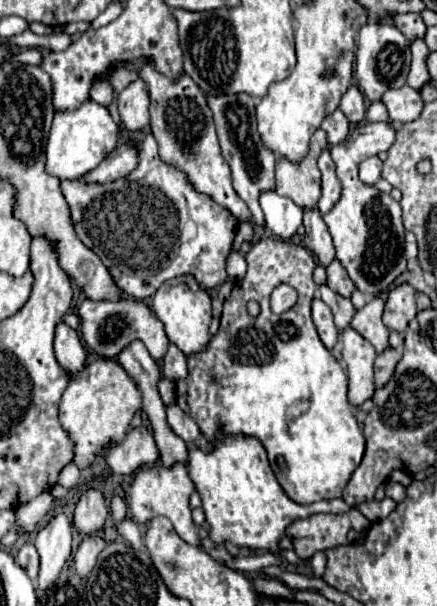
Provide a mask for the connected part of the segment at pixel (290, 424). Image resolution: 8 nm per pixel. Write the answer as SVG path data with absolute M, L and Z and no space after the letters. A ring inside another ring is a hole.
M267 236L245 254L245 260L249 266L247 274L235 282L231 296L223 304L219 332L209 340L205 350L187 356L189 374L177 382L177 404L197 422L205 438L213 438L217 426L223 426L229 434L259 438L269 454L277 482L293 502L311 504L325 498L341 498L351 474L363 458L365 438L347 402L347 376L321 344L311 320L311 302L317 290L313 282L315 258L301 244ZM277 284L289 284L299 292L297 304L281 316L273 314L269 308L269 294ZM251 300L261 306L257 316L247 314L247 302Z

